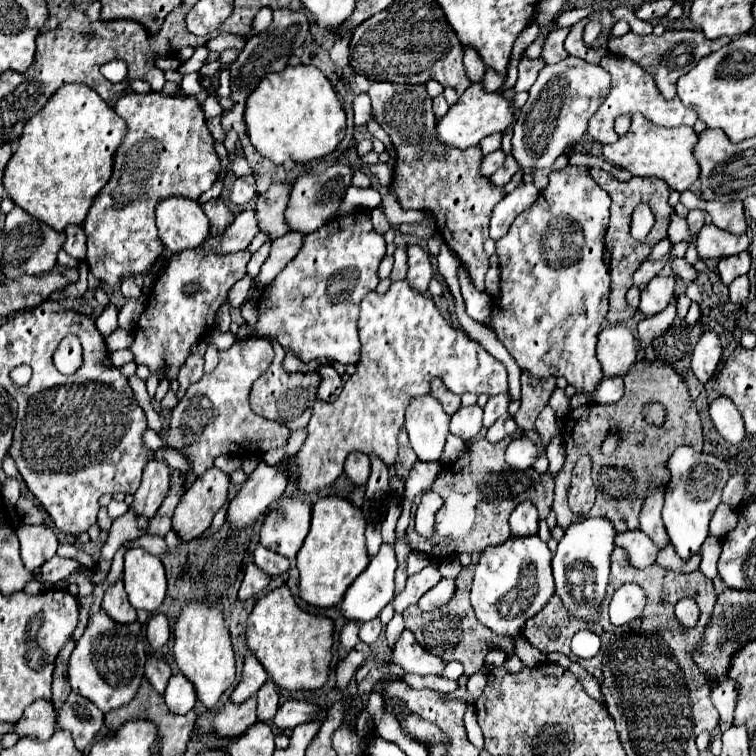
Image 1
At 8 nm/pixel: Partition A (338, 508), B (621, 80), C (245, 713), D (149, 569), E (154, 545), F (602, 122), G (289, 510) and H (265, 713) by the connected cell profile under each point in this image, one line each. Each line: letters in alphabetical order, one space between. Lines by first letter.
A
B F
C
D
E
G
H

